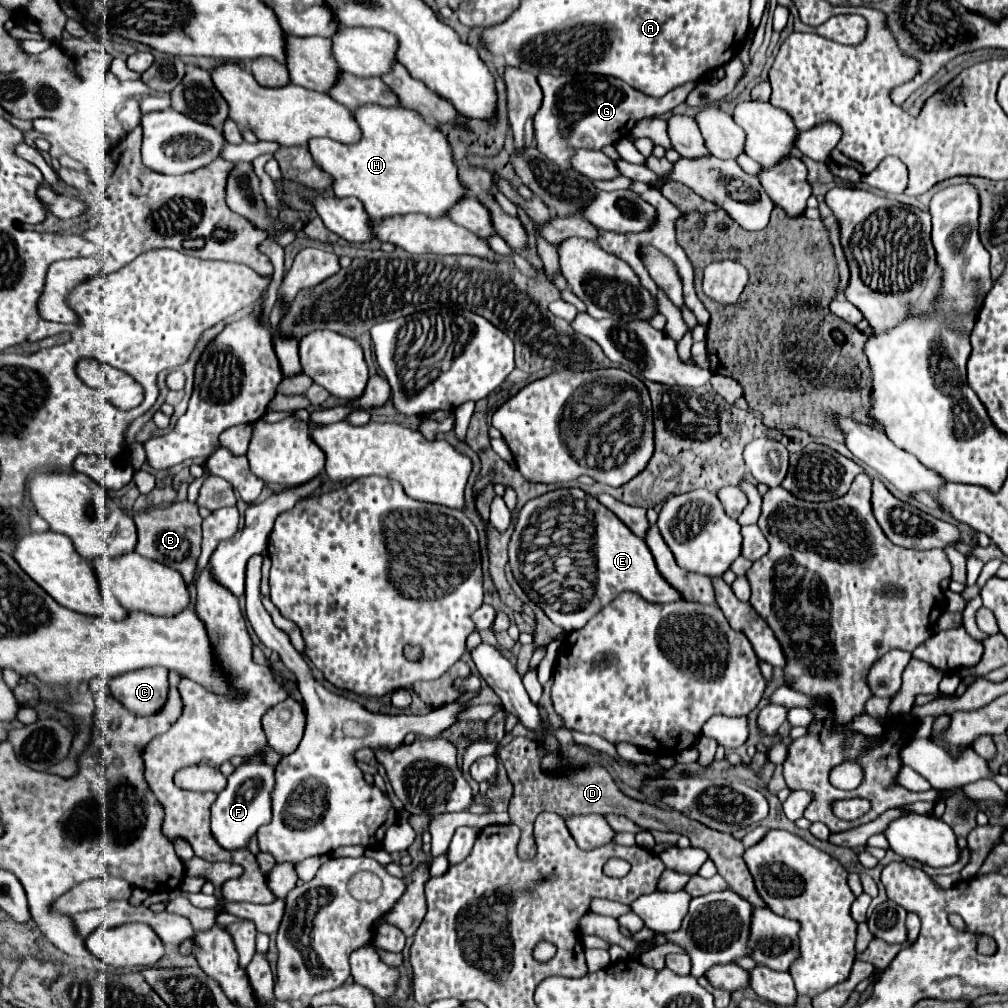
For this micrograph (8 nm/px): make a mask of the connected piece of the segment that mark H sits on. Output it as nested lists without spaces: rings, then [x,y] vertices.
[[[364,106],[352,112],[362,128],[362,140],[358,144],[340,144],[330,138],[312,138],[308,142],[310,154],[314,162],[328,172],[334,178],[334,194],[338,198],[356,196],[368,216],[372,220],[382,220],[388,216],[398,214],[410,214],[410,212],[422,212],[430,218],[444,218],[448,214],[448,208],[458,204],[464,196],[470,194],[470,190],[460,182],[458,168],[452,158],[452,148],[446,140],[446,136],[434,128],[428,120],[424,120],[420,114],[398,106],[398,108],[382,108],[382,106]]]

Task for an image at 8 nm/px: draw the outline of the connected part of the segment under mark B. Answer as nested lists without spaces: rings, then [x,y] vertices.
[[[176,502],[168,508],[134,514],[134,522],[138,528],[136,552],[144,558],[156,560],[164,566],[178,570],[184,576],[184,582],[192,584],[200,556],[200,544],[202,544],[202,528],[200,528],[202,518],[198,514],[198,506],[190,502]]]

